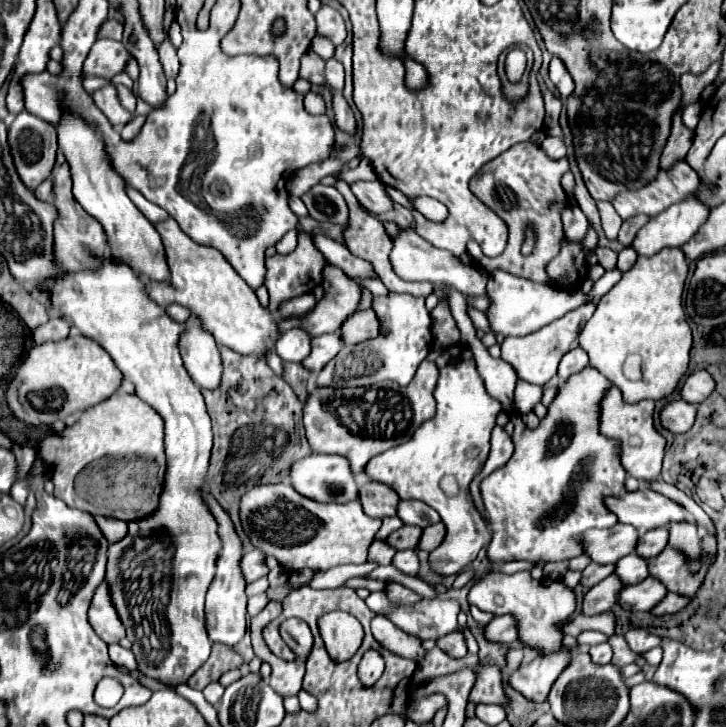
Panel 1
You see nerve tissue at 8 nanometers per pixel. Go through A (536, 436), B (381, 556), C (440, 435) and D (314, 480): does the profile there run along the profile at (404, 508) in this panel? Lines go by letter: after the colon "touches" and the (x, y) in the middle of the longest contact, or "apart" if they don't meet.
A: apart
B: apart
C: touches (425, 504)
D: apart

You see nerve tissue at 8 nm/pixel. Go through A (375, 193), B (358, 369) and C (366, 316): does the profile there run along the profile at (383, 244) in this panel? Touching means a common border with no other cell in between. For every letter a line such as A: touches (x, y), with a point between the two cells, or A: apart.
A: touches (359, 202)
B: touches (407, 293)
C: apart

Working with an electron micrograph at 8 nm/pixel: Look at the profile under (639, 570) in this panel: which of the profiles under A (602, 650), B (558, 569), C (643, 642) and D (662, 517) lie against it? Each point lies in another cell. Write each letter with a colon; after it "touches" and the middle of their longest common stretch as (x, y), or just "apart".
A: apart
B: apart
C: apart
D: apart

